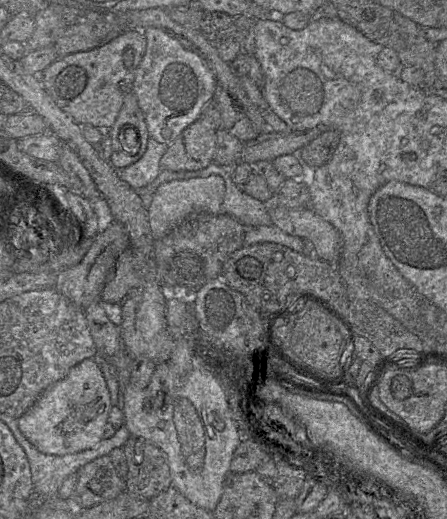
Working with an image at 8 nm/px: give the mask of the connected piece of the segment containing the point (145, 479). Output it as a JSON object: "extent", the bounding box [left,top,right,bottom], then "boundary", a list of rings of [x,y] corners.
{"extent":[122,435,172,500],"boundary":[[[130,435],[122,448],[128,466],[127,492],[150,500],[172,485],[166,455],[155,444]]]}

